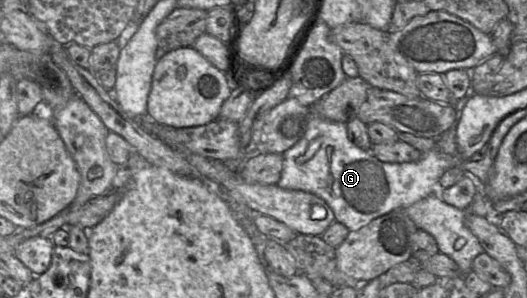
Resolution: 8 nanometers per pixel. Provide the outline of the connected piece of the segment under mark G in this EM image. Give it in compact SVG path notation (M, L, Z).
M470 93L453 103L457 111L453 125L436 139L436 146L428 152L422 152L418 161L405 163L385 163L378 160L370 150L363 150L354 145L347 135L344 122L330 121L321 117L315 110L315 103L310 108L310 118L303 137L283 153L283 168L276 185L283 189L300 190L322 198L332 209L335 221L345 225L349 231L356 231L372 220L398 209L405 209L423 198L439 191L439 180L449 169L460 167L463 161L457 142L456 129L461 112L470 98Z

